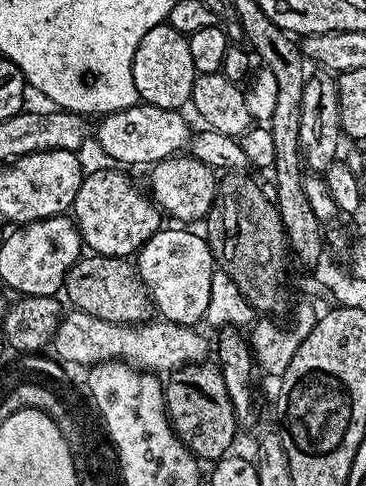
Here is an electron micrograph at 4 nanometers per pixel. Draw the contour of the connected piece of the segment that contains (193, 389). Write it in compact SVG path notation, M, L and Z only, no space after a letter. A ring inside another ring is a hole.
M212 361L190 362L188 365L178 367L164 379L165 410L169 414L169 422L177 433L182 444L199 460L218 460L228 455L234 448L233 441L237 438L239 423L237 413L231 404L231 396L227 394L227 384L223 382L221 367Z

